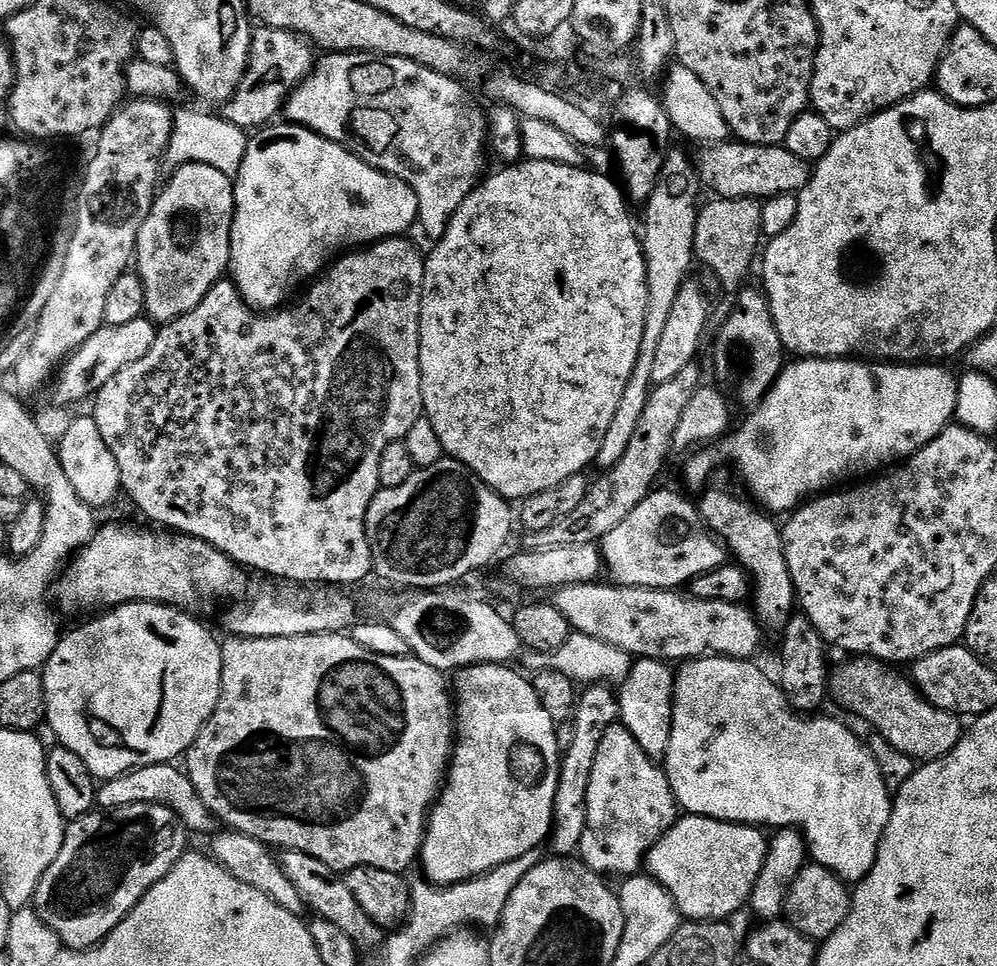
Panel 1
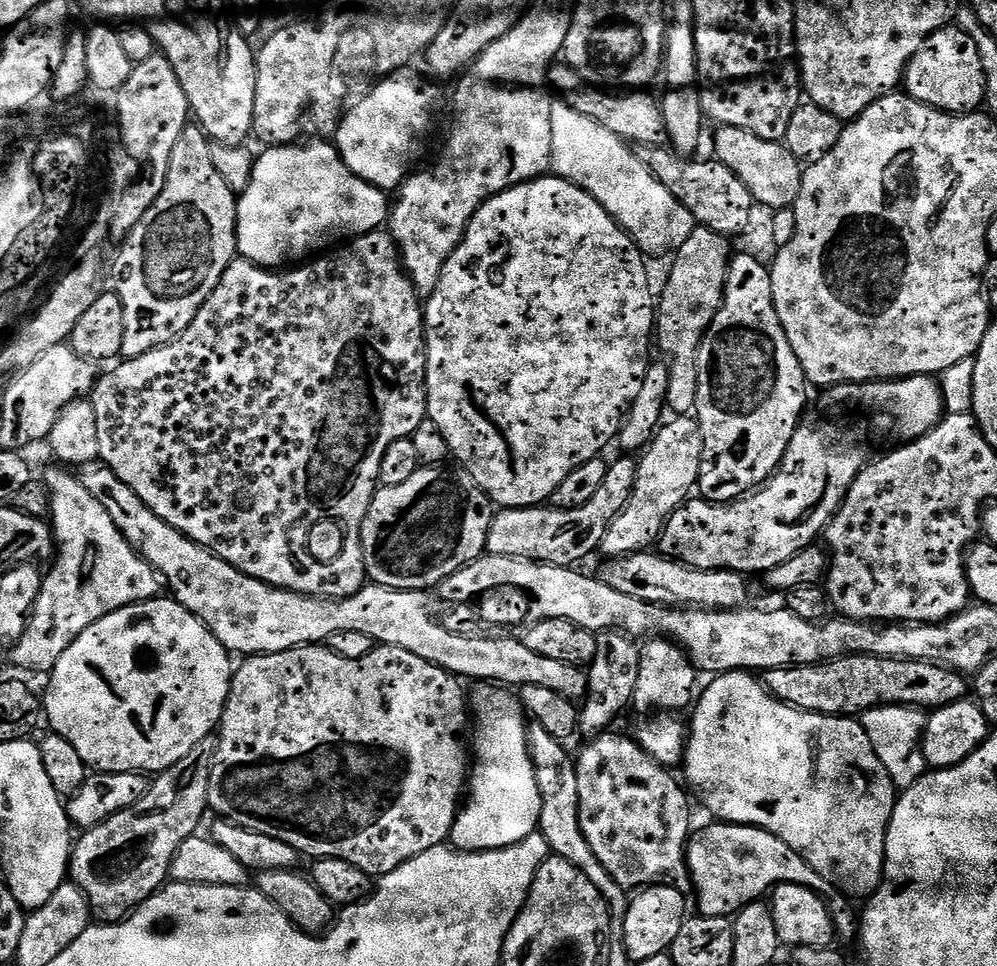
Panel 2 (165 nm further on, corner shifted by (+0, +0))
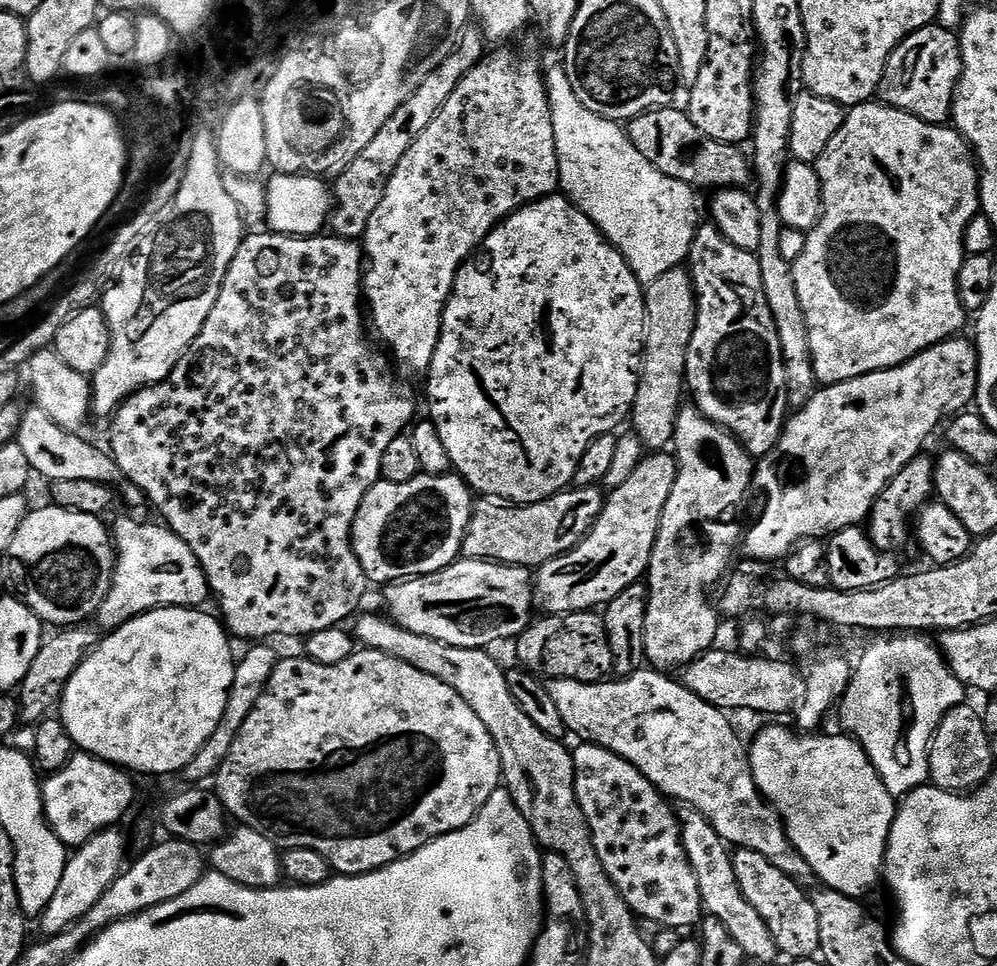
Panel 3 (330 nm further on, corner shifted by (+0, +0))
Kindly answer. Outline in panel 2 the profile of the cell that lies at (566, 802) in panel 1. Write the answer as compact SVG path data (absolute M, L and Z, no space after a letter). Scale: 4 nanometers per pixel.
M609 630L597 635L598 650L588 665L588 690L582 697L580 708L580 732L588 738L605 735L608 728L627 708L634 698L634 686L638 686L638 662L641 645L627 632Z

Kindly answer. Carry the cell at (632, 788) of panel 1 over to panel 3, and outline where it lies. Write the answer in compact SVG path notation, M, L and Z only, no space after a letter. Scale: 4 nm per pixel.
M580 742L577 745L571 749L574 790L578 806L592 831L594 850L606 874L641 921L653 920L664 930L695 929L701 923L704 903L698 890L698 878L694 878L694 870L686 858L677 809L633 764L626 762L626 758L597 744Z

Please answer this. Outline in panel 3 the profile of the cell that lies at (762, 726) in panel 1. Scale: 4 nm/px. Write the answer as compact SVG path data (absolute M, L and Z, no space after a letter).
M791 727L789 728L790 729L764 728L753 738L752 744L750 740L748 764L752 768L758 790L763 794L764 799L776 809L776 813L784 819L784 828L788 832L788 840L796 847L798 854L802 854L802 858L806 858L813 877L815 877L817 881L820 879L819 883L823 885L823 887L832 888L836 892L841 892L853 898L864 898L864 895L866 895L879 880L881 883L882 873L885 871L884 855L888 852L890 830L894 826L894 818L896 817L898 807L897 797L892 796L890 790L886 790L886 786L882 782L878 770L872 765L870 758L866 754L866 750L851 735L820 736L821 734L801 734L799 731L793 730Z

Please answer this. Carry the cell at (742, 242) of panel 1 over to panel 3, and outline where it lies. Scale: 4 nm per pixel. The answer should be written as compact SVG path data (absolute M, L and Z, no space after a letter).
M687 267L666 270L646 288L648 329L644 335L644 365L630 413L630 428L648 450L664 450L675 441L676 423L686 400L686 358L696 329L696 288Z

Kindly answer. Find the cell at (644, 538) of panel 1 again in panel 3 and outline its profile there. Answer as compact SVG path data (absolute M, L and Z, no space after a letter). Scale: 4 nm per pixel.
M953 338L943 340L941 344L930 346L926 351L918 353L914 358L910 358L902 366L887 368L874 374L866 374L858 378L850 378L846 382L829 384L821 387L812 393L812 396L800 408L795 409L789 415L784 432L780 435L780 441L764 456L759 457L758 467L754 472L754 484L758 489L764 491L764 509L760 512L760 517L756 520L756 525L752 529L745 531L742 536L742 552L745 552L752 560L779 560L783 561L794 548L804 541L815 541L817 538L827 537L829 534L839 532L841 528L854 528L863 525L872 512L874 502L882 490L902 470L902 466L909 464L914 457L921 455L925 451L924 443L928 440L928 435L939 426L945 423L944 415L948 418L955 417L965 411L976 399L976 383L980 373L980 358L976 355L976 346L971 339Z

